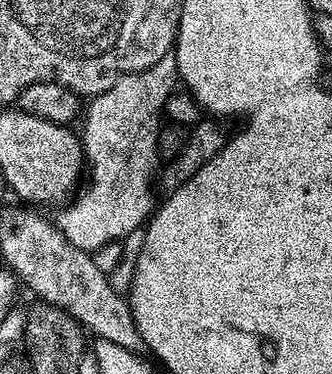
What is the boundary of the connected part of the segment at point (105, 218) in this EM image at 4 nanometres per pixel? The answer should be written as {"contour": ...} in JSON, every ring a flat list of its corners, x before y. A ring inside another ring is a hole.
{"contour":[[168,56,157,60,153,68,145,68,136,74,127,74,117,79,113,88,109,88,104,94,96,94,86,103,87,115,83,118,83,132,81,130,87,177,85,188,80,189,69,204,60,209,64,210,60,212,59,220,57,219,58,229,73,248,94,252,110,242,122,242,129,236,129,232,140,229,150,219,153,213,151,177,154,174,156,177,161,166,157,152,157,136,161,129,159,113,164,113,167,102,176,93,178,76,179,70,175,67,174,57]]}

